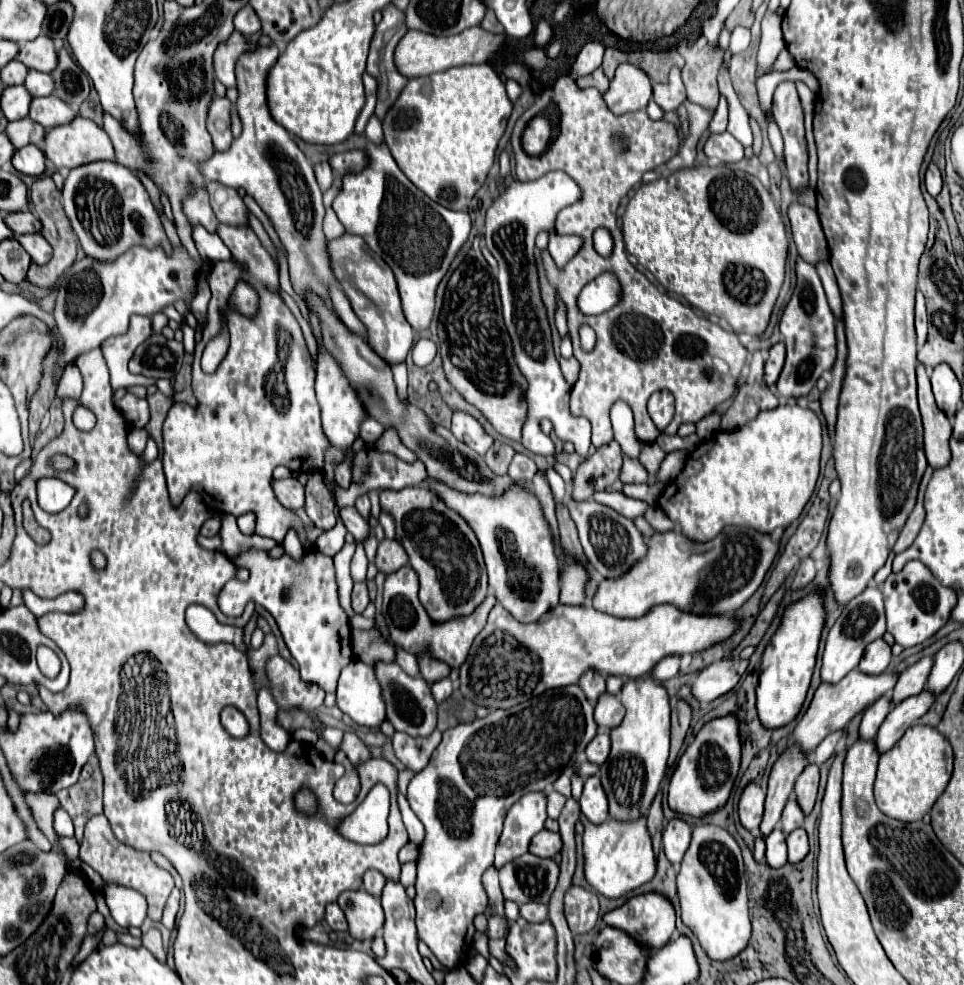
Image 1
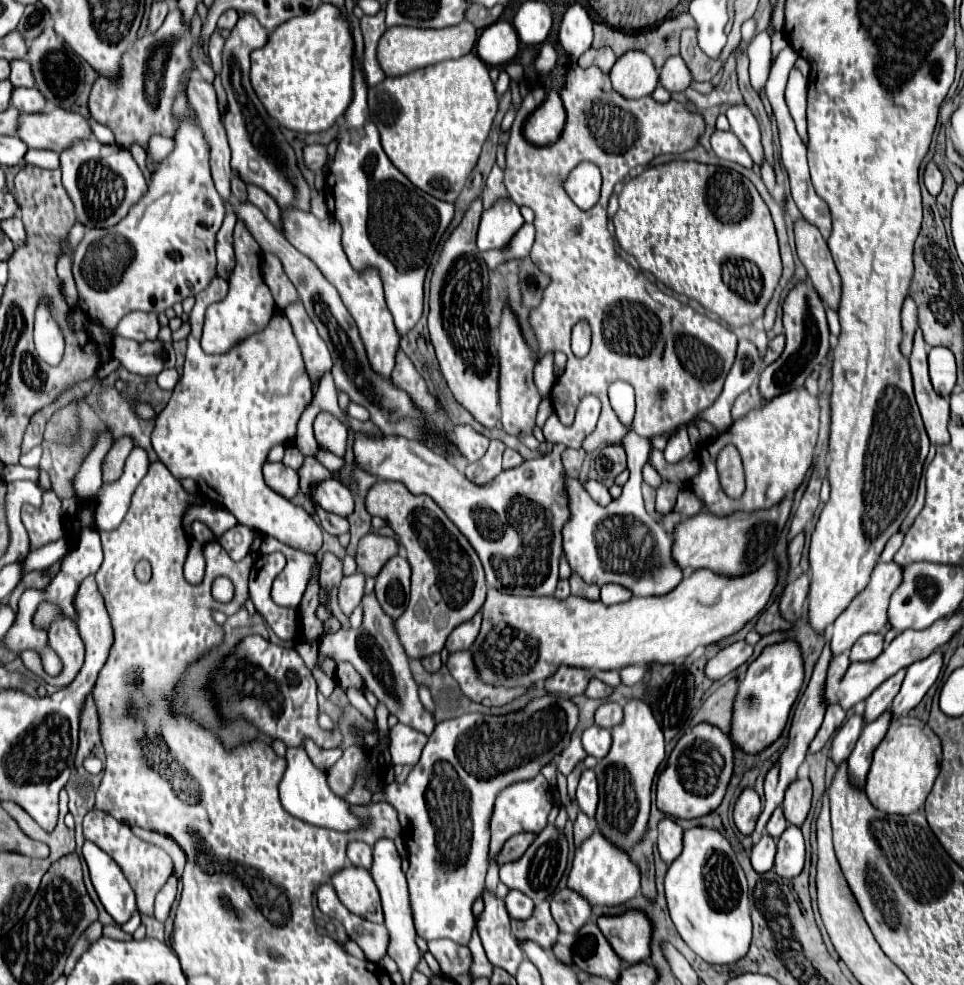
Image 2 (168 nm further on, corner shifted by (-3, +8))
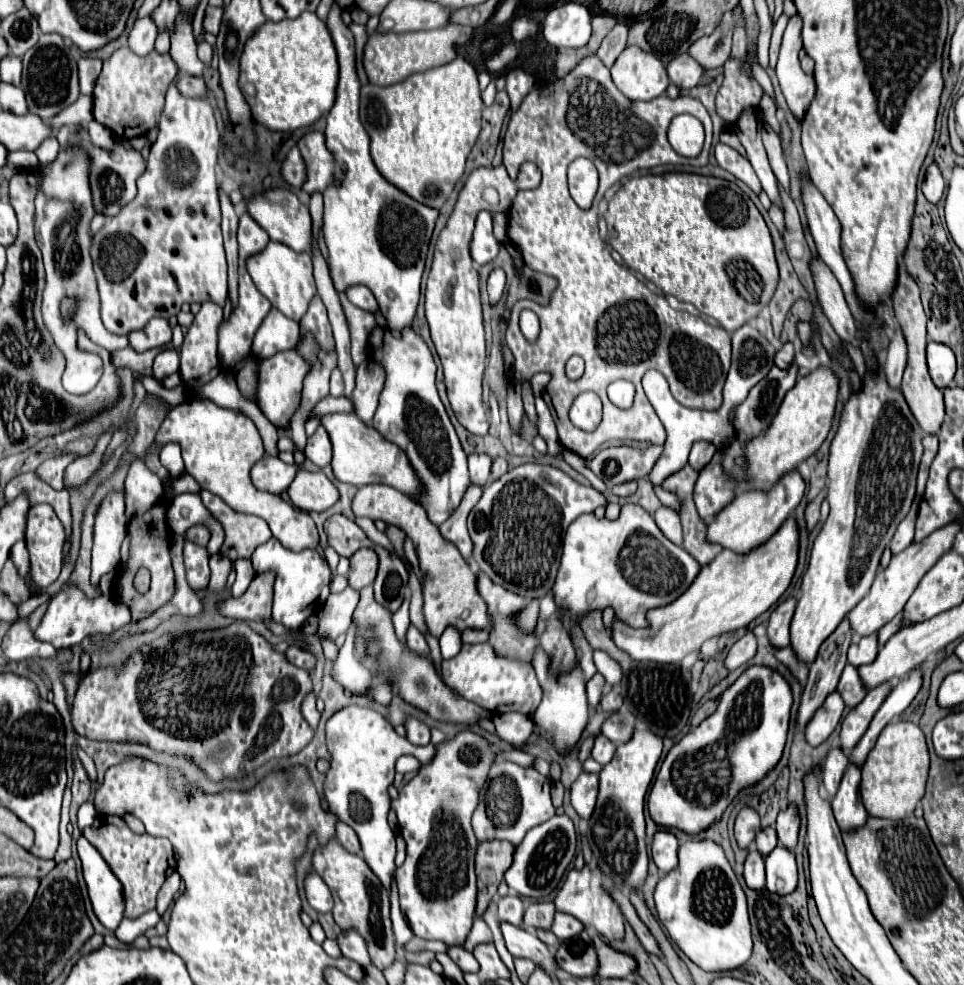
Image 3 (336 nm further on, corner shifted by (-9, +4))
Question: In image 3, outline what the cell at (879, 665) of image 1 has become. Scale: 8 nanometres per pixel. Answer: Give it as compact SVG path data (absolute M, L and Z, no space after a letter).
M869 635L869 637L861 637L857 643L851 643L847 657L849 657L851 665L861 667L865 663L873 663L877 653L879 653L877 635Z

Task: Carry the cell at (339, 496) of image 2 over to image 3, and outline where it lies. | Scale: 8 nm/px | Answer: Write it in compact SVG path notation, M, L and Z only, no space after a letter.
M301 469L289 485L289 497L295 507L303 511L327 511L339 501L339 491L325 473L311 473Z

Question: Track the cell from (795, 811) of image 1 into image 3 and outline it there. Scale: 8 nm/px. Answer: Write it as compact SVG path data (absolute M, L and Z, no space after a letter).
M765 827L759 835L757 835L757 849L767 855L777 847L777 831L775 827Z

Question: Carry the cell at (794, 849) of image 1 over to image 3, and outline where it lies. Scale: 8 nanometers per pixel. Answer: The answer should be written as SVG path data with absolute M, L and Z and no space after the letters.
M777 845L765 857L767 869L767 889L773 893L789 895L797 887L797 859L795 853L783 845Z

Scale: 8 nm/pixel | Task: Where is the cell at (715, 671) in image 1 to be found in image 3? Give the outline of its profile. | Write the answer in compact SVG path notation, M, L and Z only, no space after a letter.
M747 631L745 637L741 637L729 651L729 655L725 657L725 667L729 671L735 671L737 667L745 665L747 661L751 661L757 653L757 639L751 631Z

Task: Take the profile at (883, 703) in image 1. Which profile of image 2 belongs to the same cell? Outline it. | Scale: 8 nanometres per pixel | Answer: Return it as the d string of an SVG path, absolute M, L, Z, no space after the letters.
M853 715L847 723L843 723L843 725L837 729L837 733L835 733L833 741L831 741L831 761L833 761L835 765L843 763L843 761L849 757L851 749L855 747L855 741L859 739L861 729L863 729L863 719L861 719L861 715Z

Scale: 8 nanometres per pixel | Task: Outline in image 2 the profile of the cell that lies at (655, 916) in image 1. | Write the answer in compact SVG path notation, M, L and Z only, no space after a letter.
M627 911L619 917L601 917L597 925L623 963L649 963L651 923L645 913Z

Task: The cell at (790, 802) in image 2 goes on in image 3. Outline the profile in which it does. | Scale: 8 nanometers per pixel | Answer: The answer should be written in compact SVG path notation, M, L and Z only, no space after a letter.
M795 803L787 805L779 817L777 817L777 837L779 837L779 845L785 845L787 849L795 849L797 845L797 837L799 837L799 827L801 827L801 815Z

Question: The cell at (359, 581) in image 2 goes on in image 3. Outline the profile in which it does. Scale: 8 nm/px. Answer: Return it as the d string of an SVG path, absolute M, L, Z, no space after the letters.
M347 587L345 591L331 595L325 601L325 605L321 605L321 609L319 609L321 621L319 621L317 637L327 635L327 637L335 639L341 633L345 633L353 621L353 613L359 605L359 597L361 597L361 593L353 587Z

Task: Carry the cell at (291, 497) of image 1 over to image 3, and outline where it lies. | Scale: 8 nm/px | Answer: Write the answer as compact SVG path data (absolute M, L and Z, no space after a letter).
M265 455L251 469L251 479L253 479L253 485L257 485L257 489L281 495L293 483L295 473L297 473L295 465L287 465L279 457Z

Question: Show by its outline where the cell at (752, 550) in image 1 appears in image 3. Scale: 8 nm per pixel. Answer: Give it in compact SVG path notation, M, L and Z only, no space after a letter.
M797 471L787 473L769 493L761 491L749 491L737 495L721 513L713 517L713 521L707 527L707 541L719 543L725 549L731 549L735 553L751 553L753 549L761 547L765 541L777 533L777 529L785 523L785 519L795 511L795 507L801 503L805 495L805 481Z

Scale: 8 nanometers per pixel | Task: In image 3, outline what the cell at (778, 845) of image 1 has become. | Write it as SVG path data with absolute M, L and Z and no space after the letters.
M749 847L743 877L745 877L747 887L751 887L751 889L763 889L765 887L765 857L761 853L757 853L757 849Z

